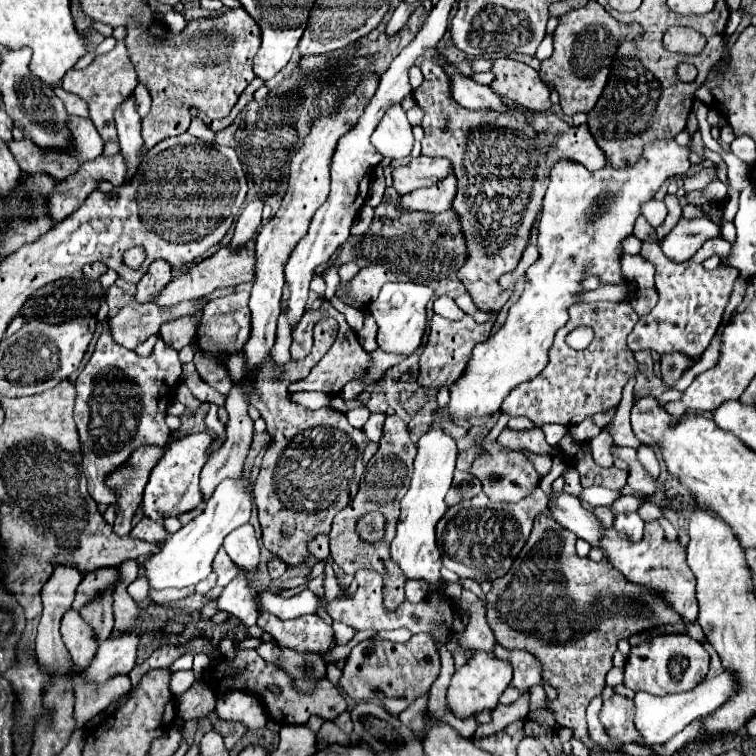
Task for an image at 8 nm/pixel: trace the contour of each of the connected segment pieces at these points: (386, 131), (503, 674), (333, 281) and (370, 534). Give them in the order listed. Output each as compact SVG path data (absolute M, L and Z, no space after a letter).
M400 103L392 105L372 135L372 145L382 159L402 159L412 151L412 125L406 119Z
M478 651L472 659L468 659L466 665L456 669L456 673L450 681L448 693L446 693L448 707L460 719L476 719L482 711L496 709L500 695L504 693L504 689L508 687L510 681L512 681L512 667L506 661L500 661L488 653Z
M330 269L326 275L324 275L324 281L326 281L326 299L330 299L338 287L338 269Z
M379 512L366 513L358 523L356 529L359 529L359 536L362 540L370 543L380 541L385 535L386 520Z

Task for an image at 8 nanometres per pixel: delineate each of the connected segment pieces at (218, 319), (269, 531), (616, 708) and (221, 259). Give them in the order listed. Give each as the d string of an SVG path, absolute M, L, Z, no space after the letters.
M237 291L231 295L210 300L204 306L202 319L196 333L196 355L194 365L210 387L226 395L232 389L232 379L228 377L228 369L224 369L224 357L232 353L240 353L250 337L250 309L248 307L250 293Z
M322 317L314 325L314 347L310 355L302 361L290 361L282 371L266 359L254 377L256 391L250 397L250 403L260 411L272 437L254 489L261 541L272 555L292 567L308 561L308 541L320 533L328 533L334 515L352 503L366 463L378 451L378 445L370 441L362 429L352 427L344 413L330 407L310 411L288 399L288 384L308 376L332 347L336 333L336 319Z
M614 695L612 699L604 701L600 721L608 735L620 743L632 743L638 737L634 727L634 705L626 697Z
M222 247L220 251L216 251L212 257L202 259L200 263L188 267L186 273L182 273L180 277L174 277L170 281L170 285L164 287L164 291L160 293L160 297L156 297L154 305L162 305L162 307L172 307L176 303L182 301L192 301L192 299L200 299L210 295L212 291L220 289L220 287L230 287L230 285L240 285L240 283L248 283L254 279L254 251L244 247L242 251L230 251L226 247Z

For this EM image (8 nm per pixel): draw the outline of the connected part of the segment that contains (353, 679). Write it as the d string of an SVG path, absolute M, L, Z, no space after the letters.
M426 633L412 635L406 643L392 641L372 641L366 639L358 643L346 659L346 667L342 669L340 687L344 693L358 701L382 701L388 711L396 715L404 711L420 693L428 693L432 683L440 675L440 655L436 651L434 639Z

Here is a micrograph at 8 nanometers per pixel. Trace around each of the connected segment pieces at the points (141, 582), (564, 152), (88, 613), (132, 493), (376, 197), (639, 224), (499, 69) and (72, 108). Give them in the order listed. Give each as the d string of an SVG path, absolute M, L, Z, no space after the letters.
M140 575L134 583L128 585L128 593L136 603L142 603L148 597L148 589L150 589L150 581L144 575Z
M425 60L420 69L423 83L414 91L414 99L426 113L421 123L424 130L421 154L448 157L458 177L458 193L452 209L462 217L462 229L468 241L468 261L458 271L458 277L478 309L500 311L512 289L502 291L498 277L518 265L528 245L552 163L566 157L582 163L588 171L596 171L608 165L608 157L596 145L588 125L570 127L554 113L526 117L516 109L512 109L512 115L500 115L494 111L468 111L458 103L454 107L448 79L440 66Z
M106 591L102 597L94 599L94 601L88 603L86 607L82 607L82 609L80 609L80 615L82 615L84 621L94 629L98 643L102 643L104 639L108 639L110 633L112 633L112 627L114 627L112 595L110 595L110 591Z
M140 447L140 449L136 449L136 453L132 453L128 463L124 463L116 473L108 475L108 485L118 487L118 501L116 501L118 503L118 515L116 515L114 531L116 531L116 525L118 527L130 525L130 519L136 513L140 501L142 501L142 491L144 491L144 487L148 483L148 475L150 475L152 467L156 465L156 461L162 457L164 451L166 451L166 447Z
M378 165L374 169L374 175L372 175L372 185L370 185L370 193L368 193L368 205L370 207L376 207L382 197L384 197L384 191L386 191L386 181L384 181L384 171L382 171L382 165Z
M642 215L636 219L634 235L636 235L640 241L656 241L656 229L654 229Z
M494 59L492 73L494 81L490 83L490 89L510 103L530 111L548 111L552 107L550 89L530 65L514 59Z
M50 85L52 87L52 91L64 101L64 107L68 109L68 113L70 115L80 115L80 117L88 117L88 109L86 109L86 103L80 99L80 97L76 97L76 95L72 95L72 93L66 93L62 87L58 87L58 85Z

